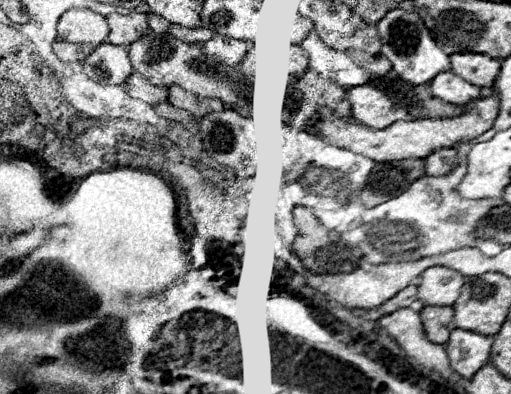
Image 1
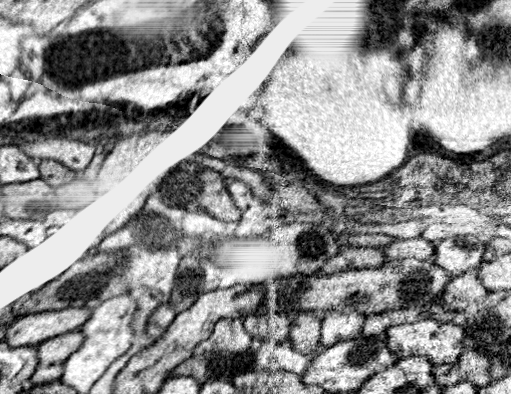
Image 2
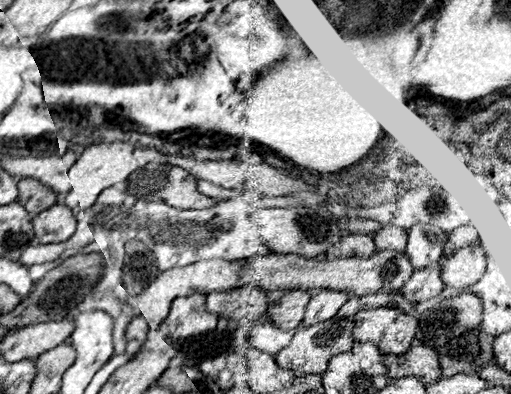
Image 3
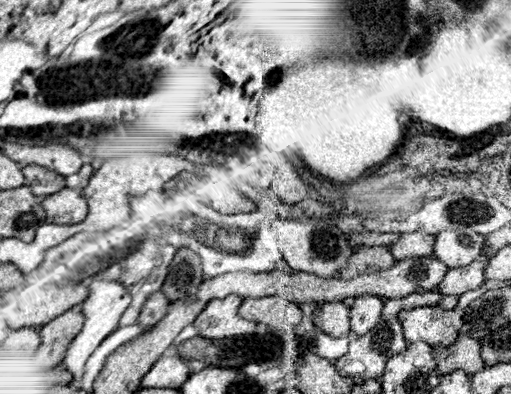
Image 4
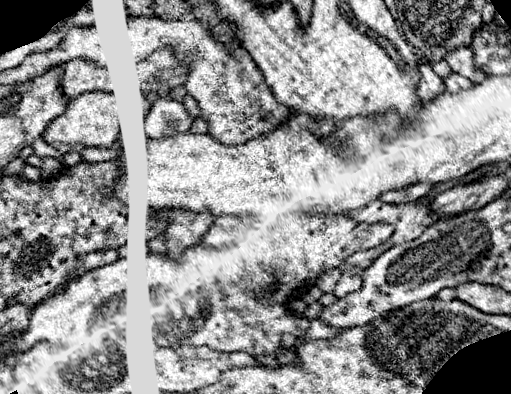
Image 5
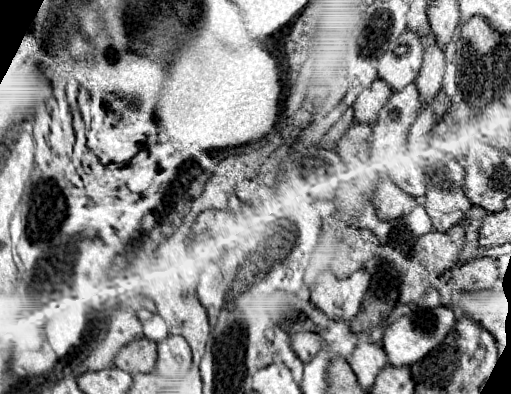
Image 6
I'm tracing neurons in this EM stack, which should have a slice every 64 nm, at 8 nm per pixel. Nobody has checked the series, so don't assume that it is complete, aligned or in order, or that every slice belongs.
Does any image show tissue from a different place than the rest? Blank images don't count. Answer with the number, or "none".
5

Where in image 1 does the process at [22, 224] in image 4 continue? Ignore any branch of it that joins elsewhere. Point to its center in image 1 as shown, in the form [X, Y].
[483, 303]

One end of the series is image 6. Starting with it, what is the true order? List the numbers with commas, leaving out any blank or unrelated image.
6, 4, 3, 2, 1

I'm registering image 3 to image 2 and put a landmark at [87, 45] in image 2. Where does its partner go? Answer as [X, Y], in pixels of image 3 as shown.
[83, 49]

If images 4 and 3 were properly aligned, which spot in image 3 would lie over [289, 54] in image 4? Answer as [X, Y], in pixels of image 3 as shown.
[278, 54]

